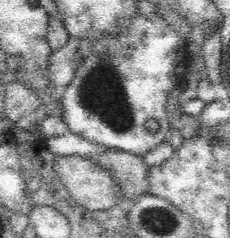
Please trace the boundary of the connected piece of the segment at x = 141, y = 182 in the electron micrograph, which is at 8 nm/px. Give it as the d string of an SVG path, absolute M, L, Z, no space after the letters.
M114 150L102 153L95 161L110 172L112 179L122 188L124 197L132 203L141 195L148 194L149 167L144 163L143 157Z

